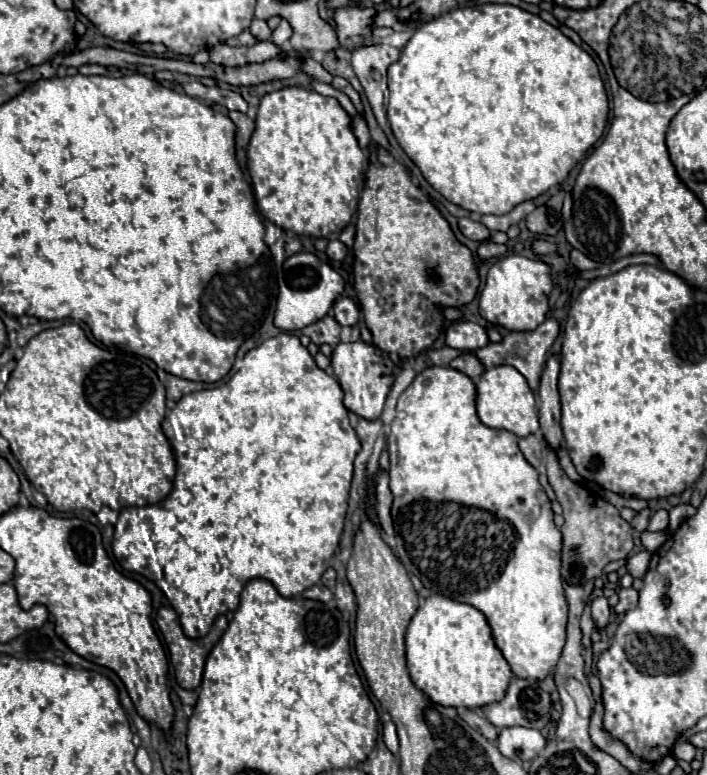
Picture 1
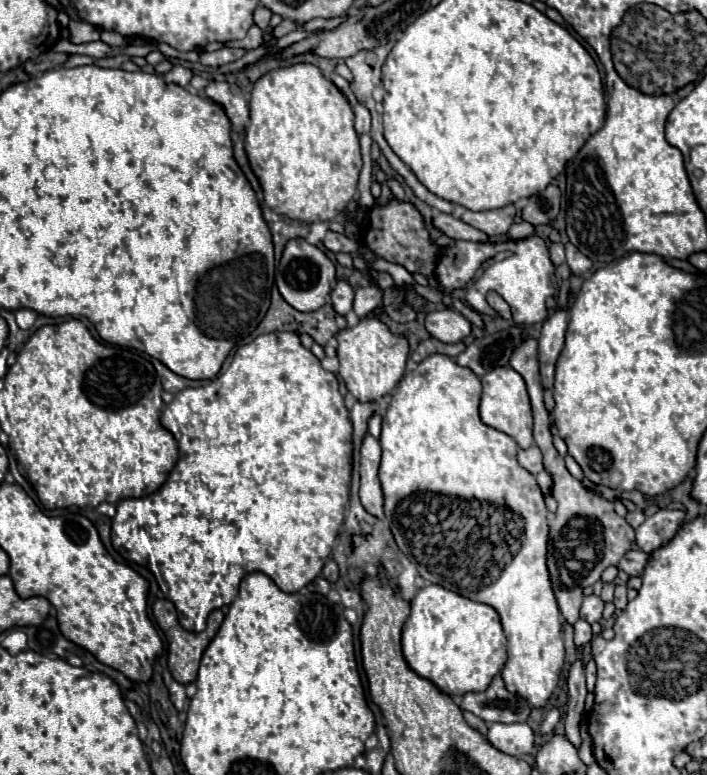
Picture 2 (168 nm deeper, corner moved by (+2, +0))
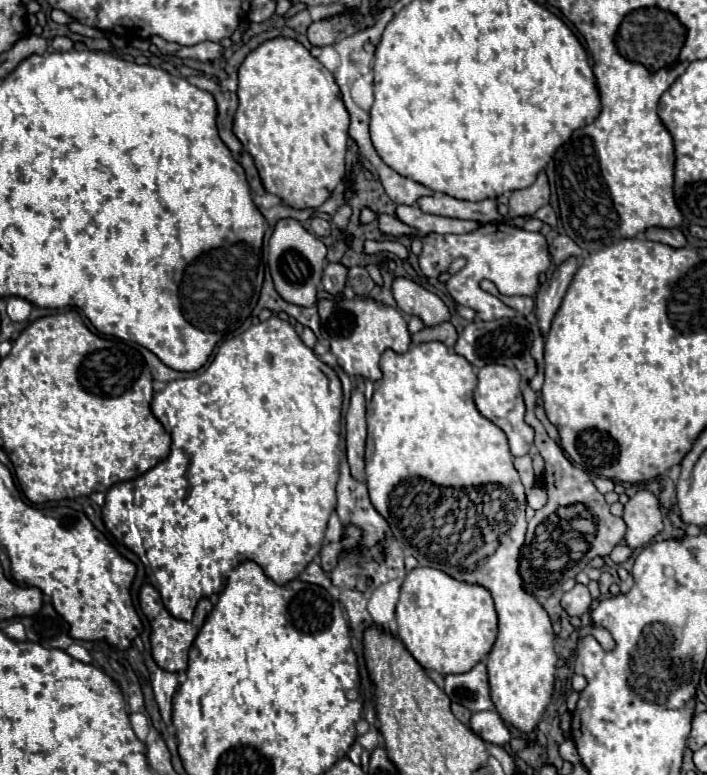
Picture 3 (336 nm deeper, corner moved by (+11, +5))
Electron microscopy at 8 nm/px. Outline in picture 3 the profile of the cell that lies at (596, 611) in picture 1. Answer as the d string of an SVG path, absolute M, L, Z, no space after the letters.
M575 585L569 593L563 593L561 599L561 607L567 611L567 615L571 617L581 617L583 613L587 613L591 609L591 595L589 589L585 585Z

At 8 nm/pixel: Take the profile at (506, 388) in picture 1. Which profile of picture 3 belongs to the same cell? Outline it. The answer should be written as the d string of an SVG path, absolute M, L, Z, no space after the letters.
M493 363L493 365L481 367L477 377L479 377L479 385L475 389L475 405L479 413L505 431L511 453L515 457L529 453L533 445L533 429L529 429L529 425L525 425L523 421L525 405L523 405L523 395L521 395L521 375L515 369Z

